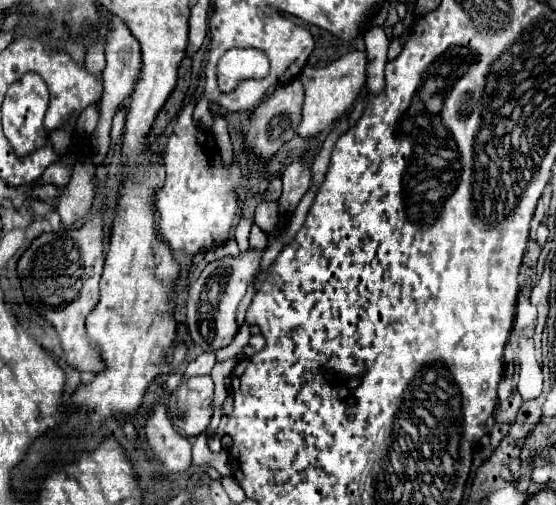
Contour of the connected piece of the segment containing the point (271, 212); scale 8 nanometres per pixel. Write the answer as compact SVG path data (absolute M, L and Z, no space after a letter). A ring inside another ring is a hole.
M263 204L255 210L255 224L265 232L271 234L277 224L277 206L275 204Z

